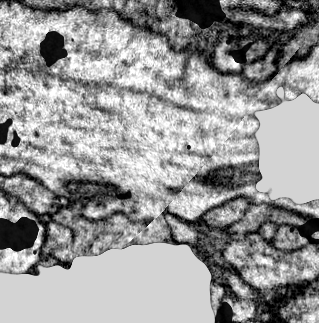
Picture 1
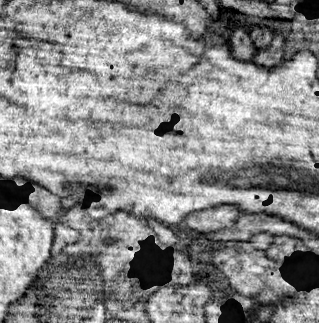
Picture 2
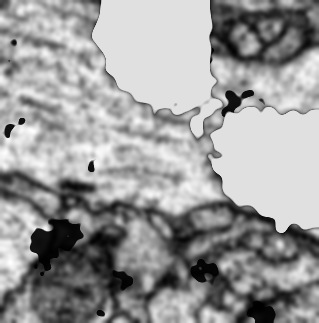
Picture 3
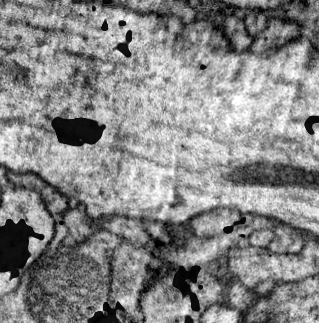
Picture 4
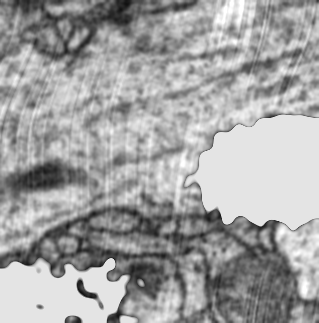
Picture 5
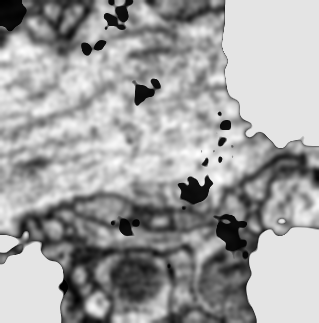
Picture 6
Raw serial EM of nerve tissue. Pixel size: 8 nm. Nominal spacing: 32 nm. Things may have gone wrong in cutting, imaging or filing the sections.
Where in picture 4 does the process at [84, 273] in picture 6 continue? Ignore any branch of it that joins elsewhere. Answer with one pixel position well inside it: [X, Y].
[240, 299]

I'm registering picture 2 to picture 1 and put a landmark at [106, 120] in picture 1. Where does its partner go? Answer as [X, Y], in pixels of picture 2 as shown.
[112, 107]

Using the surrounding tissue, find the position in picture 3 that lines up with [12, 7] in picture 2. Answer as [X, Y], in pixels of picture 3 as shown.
[10, 8]

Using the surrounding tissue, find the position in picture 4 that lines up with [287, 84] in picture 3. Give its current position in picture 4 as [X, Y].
[277, 78]

